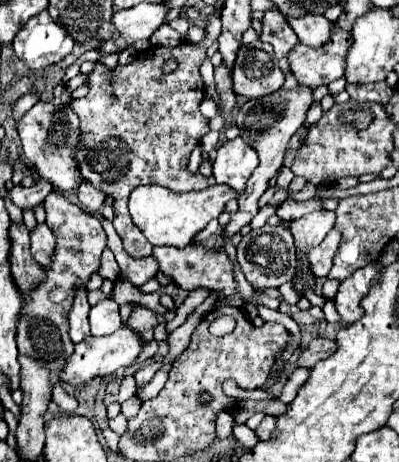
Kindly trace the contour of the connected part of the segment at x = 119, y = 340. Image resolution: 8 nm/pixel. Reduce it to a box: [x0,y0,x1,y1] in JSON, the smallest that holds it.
[58,325,142,385]

